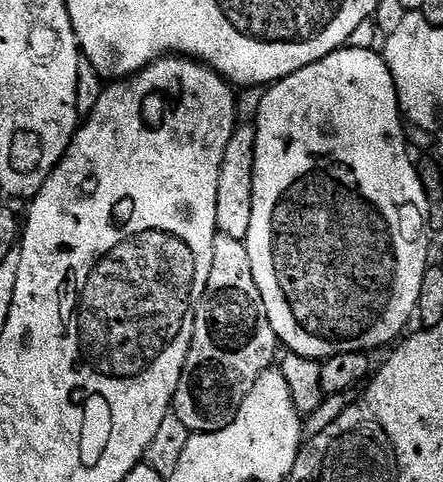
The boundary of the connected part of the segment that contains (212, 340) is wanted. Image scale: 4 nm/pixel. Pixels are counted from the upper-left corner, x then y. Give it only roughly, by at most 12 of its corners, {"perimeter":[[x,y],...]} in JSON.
{"perimeter":[[216,232],[174,417],[229,427],[276,364],[246,244]]}

